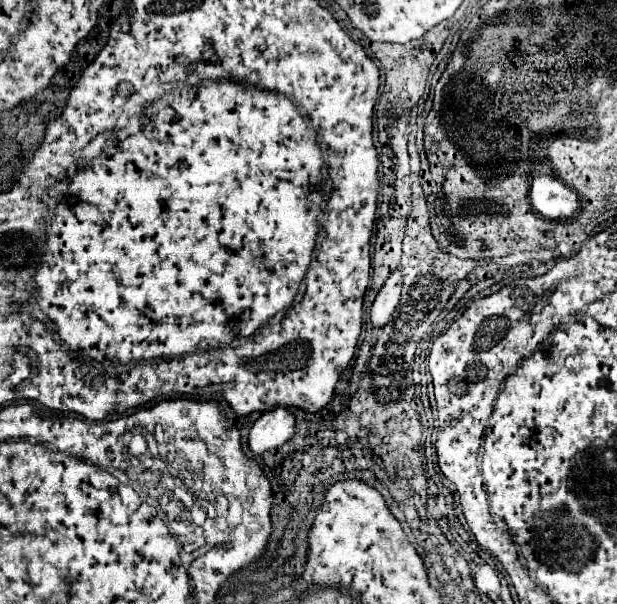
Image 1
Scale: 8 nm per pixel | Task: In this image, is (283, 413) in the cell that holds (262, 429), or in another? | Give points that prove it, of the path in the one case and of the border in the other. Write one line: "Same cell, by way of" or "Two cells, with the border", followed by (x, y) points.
Same cell, by way of (271, 423)

